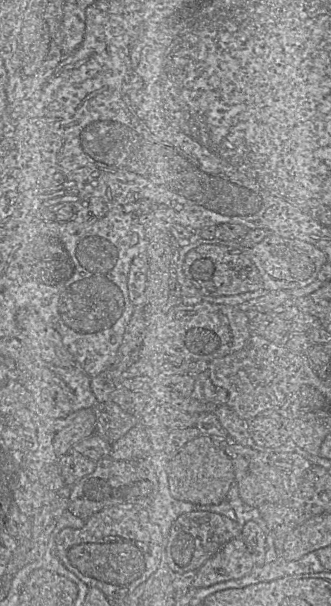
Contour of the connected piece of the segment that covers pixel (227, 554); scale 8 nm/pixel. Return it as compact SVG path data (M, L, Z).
M234 538L197 570L193 588L205 588L240 579L249 574L255 566L243 539Z

